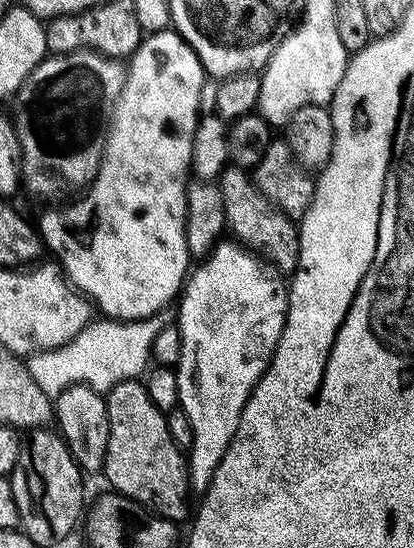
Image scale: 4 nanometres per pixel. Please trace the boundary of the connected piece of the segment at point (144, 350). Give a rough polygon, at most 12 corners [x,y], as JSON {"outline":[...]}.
{"outline":[[96,319],[25,360],[52,399],[139,378],[168,324]]}

